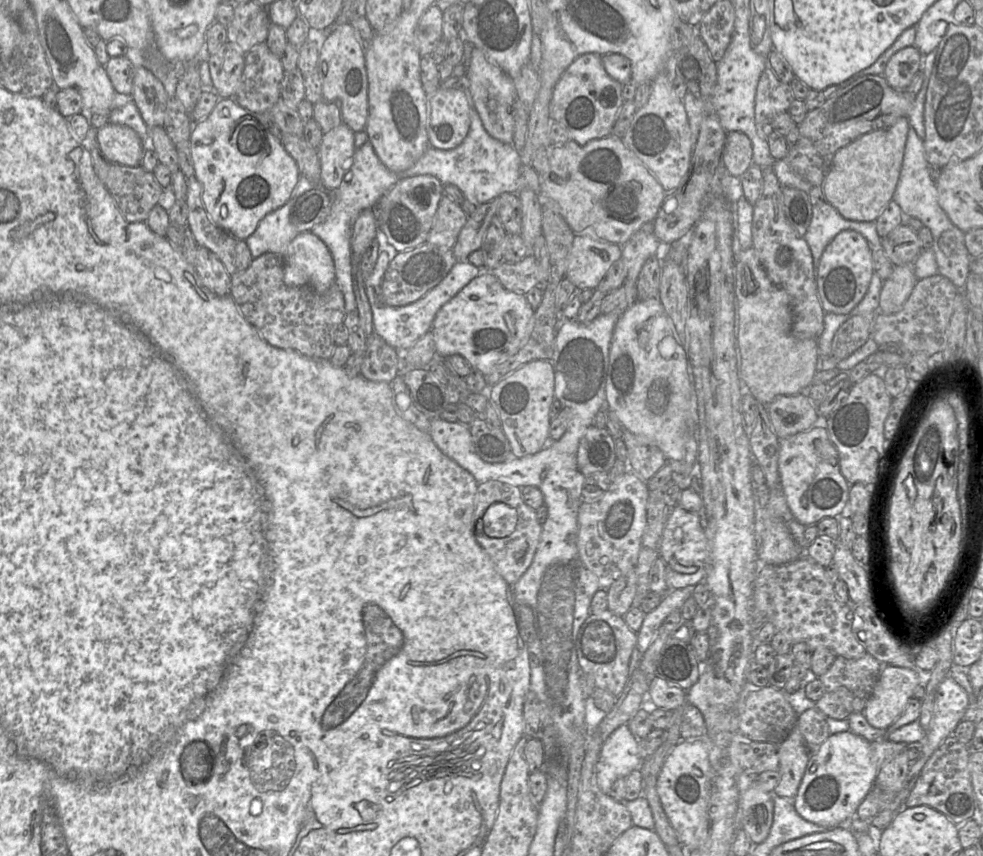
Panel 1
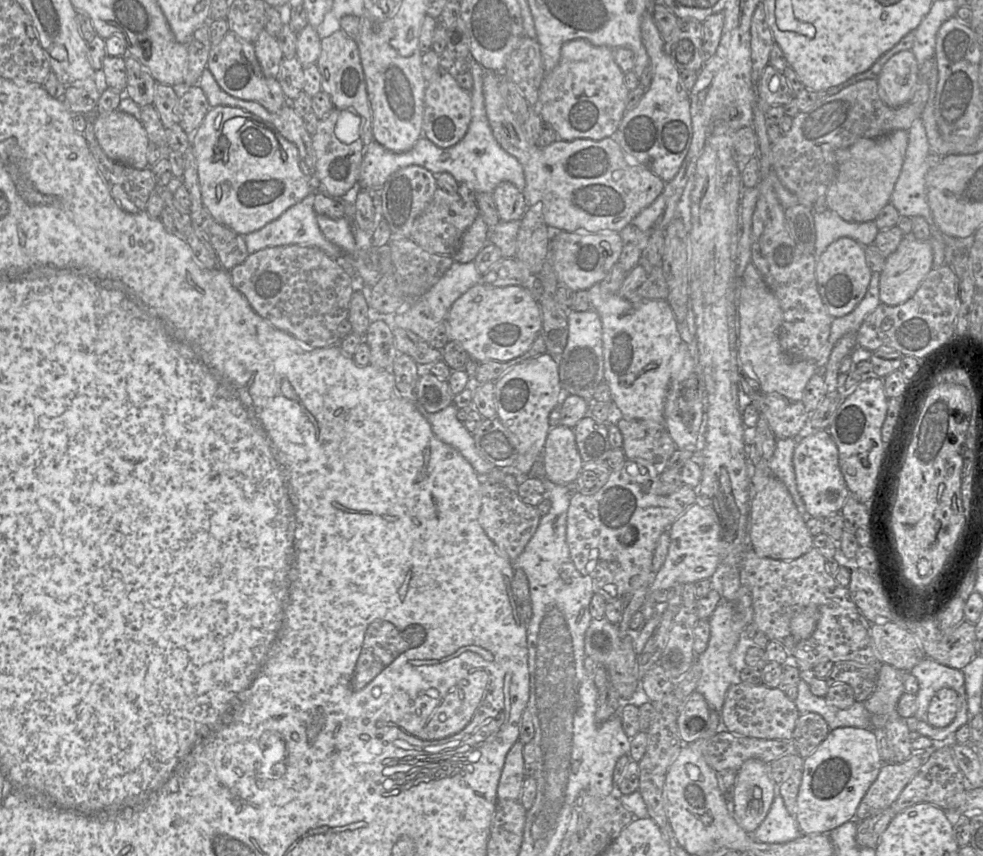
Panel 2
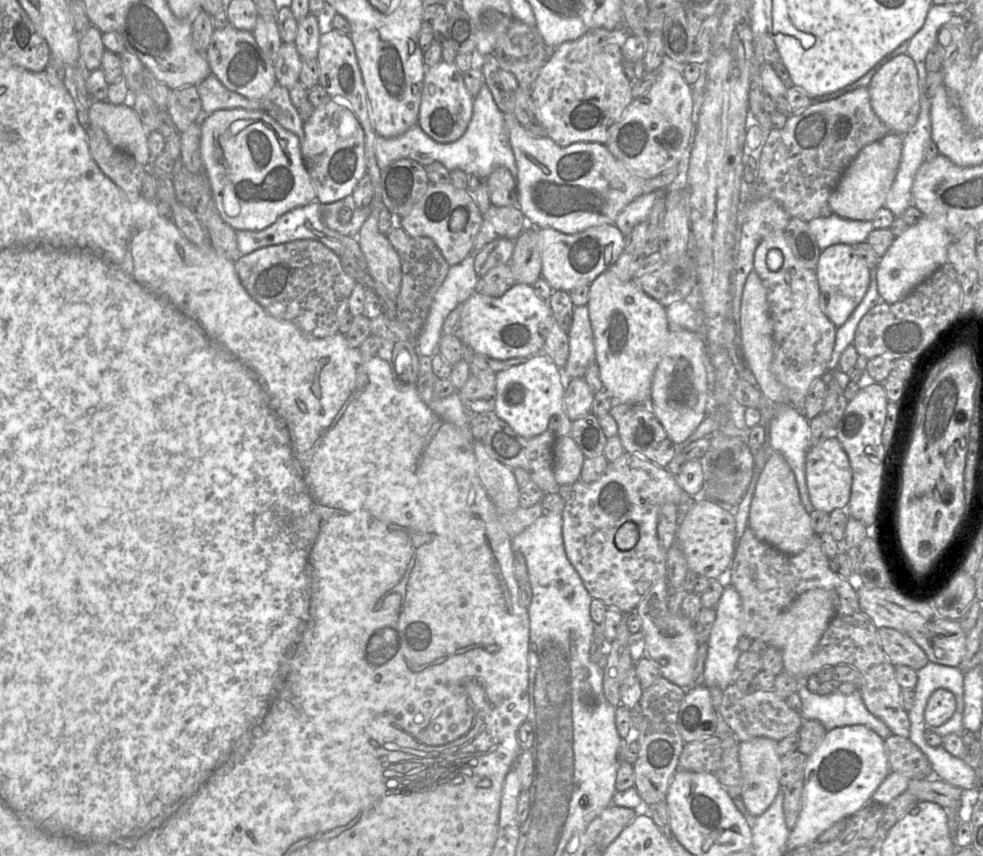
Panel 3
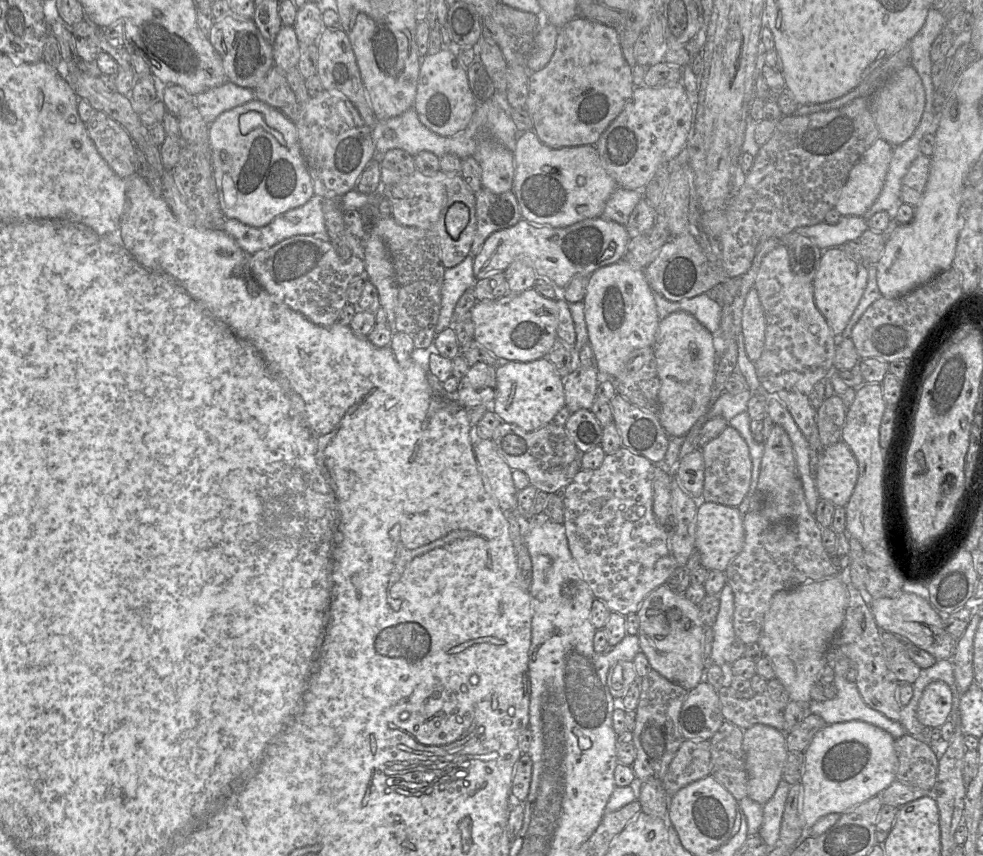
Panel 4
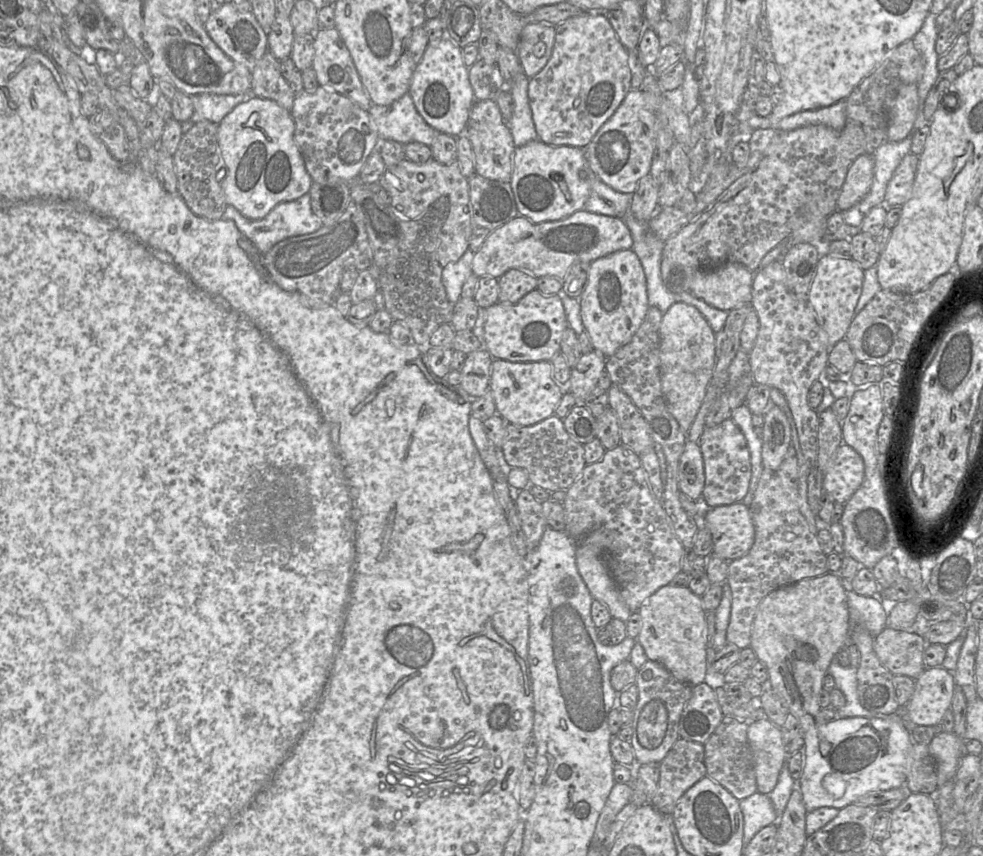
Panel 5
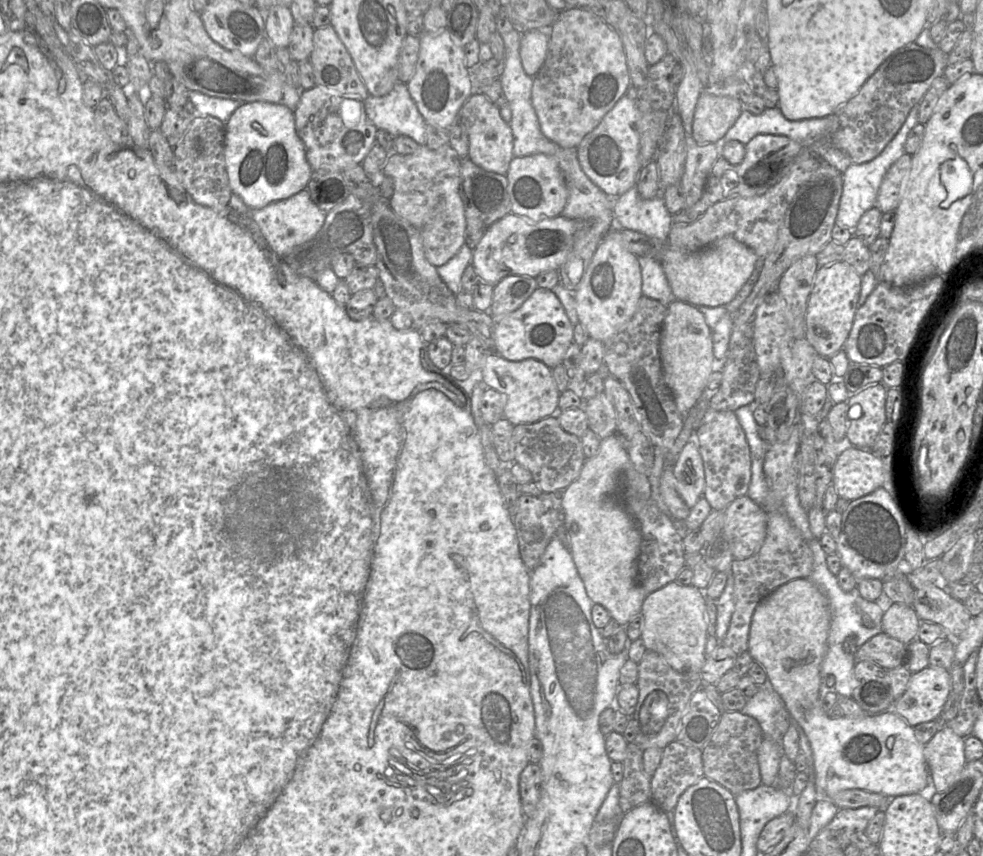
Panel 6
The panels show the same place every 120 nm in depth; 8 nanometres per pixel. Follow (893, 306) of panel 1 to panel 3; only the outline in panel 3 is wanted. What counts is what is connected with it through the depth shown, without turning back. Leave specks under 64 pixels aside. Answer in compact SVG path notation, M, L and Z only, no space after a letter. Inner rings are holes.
M925 216L896 237L877 265L877 289L881 300L893 304L907 296L947 261L950 234Z

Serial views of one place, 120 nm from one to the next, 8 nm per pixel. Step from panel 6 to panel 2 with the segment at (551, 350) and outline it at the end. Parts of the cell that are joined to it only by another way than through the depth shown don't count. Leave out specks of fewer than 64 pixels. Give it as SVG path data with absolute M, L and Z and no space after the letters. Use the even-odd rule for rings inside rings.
M479 282L452 305L447 319L450 341L457 341L480 363L486 361L507 362L527 352L536 337L542 333L542 317L539 303L533 298L528 287L521 285L495 287Z

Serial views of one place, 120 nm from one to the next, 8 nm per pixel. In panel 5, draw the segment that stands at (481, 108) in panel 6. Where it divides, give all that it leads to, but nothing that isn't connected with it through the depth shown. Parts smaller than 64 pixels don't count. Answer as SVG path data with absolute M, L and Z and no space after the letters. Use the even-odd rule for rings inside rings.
M494 99L474 102L464 134L469 139L474 152L476 174L490 180L510 182L516 146Z

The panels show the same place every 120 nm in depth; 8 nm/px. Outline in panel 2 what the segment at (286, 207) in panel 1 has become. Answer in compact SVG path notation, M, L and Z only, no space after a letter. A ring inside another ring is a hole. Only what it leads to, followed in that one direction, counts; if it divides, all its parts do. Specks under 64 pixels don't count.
M316 193L307 195L302 201L288 208L277 219L267 223L262 228L244 235L245 244L249 254L253 254L268 247L287 245L315 246L322 249L329 256L337 259L346 272L355 279L359 263L353 256L343 253L335 244L330 242L321 232L317 223L317 213L314 210L314 197Z

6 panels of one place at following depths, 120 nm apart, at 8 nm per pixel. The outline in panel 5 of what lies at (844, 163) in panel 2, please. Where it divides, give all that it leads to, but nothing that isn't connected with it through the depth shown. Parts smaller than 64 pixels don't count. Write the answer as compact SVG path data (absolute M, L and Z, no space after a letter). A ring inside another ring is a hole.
M862 154L851 164L837 201L837 210L846 211L870 191L874 177L873 154Z

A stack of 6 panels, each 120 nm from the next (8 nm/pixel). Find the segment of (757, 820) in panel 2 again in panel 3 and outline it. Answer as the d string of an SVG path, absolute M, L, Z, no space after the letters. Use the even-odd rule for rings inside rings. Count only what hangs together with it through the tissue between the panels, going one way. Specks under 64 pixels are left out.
M755 737L740 742L739 763L741 766L741 794L747 811L753 817L763 814L781 790L778 781L778 765L781 756L777 753L778 742L766 737Z

